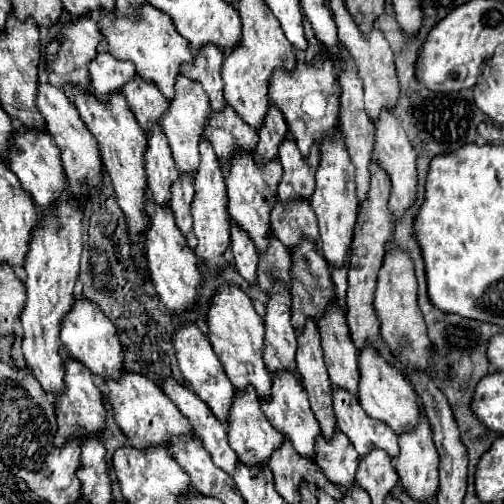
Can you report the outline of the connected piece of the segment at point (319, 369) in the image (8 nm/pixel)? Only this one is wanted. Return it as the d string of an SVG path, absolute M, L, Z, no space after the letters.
M308 325L304 333L298 333L298 375L308 393L314 417L322 427L324 439L332 439L336 433L336 415L332 409L332 383L326 373L320 333L316 325Z

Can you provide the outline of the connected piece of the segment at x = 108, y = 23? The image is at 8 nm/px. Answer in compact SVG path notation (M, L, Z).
M144 5L140 13L142 13L140 19L116 17L116 13L100 13L100 27L108 43L108 53L120 61L132 61L136 65L138 75L144 77L144 81L154 83L162 91L162 95L168 101L172 101L174 83L176 83L176 77L180 75L180 65L192 63L194 55L190 53L188 41L176 33L166 13L160 13L152 5Z

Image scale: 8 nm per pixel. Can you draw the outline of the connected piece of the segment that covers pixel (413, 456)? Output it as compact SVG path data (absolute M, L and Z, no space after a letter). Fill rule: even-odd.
M420 417L420 423L408 431L400 435L400 455L396 459L396 473L400 477L400 485L402 489L414 499L414 501L430 501L432 497L436 497L438 491L438 453L436 447L432 445L432 431L428 429L428 417Z

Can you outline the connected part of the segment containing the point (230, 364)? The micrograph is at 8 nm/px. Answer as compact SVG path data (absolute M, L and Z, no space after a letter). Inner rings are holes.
M224 285L218 295L214 295L212 303L208 305L208 329L210 329L210 343L214 353L224 365L224 371L236 391L246 391L246 387L254 387L258 397L268 401L272 375L264 365L264 321L254 311L250 297L236 285Z

